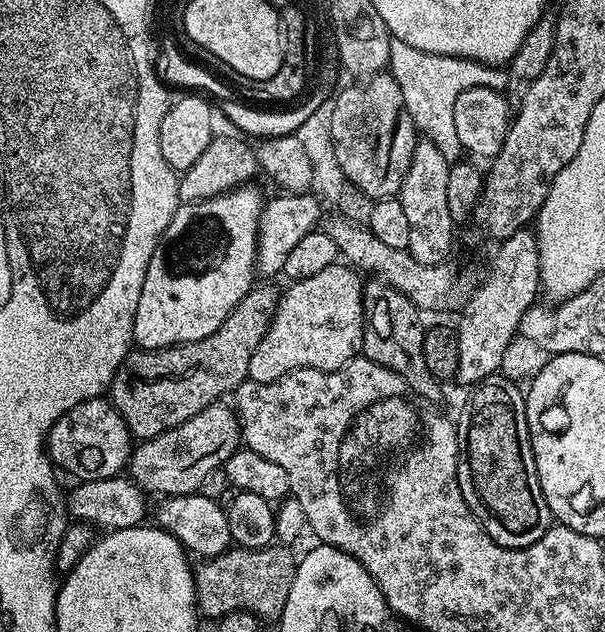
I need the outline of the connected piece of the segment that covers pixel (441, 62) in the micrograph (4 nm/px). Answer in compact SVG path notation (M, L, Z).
M393 40L390 46L387 71L398 82L402 90L402 102L406 102L406 110L416 123L419 133L434 142L434 146L438 146L438 150L442 150L442 154L450 162L459 161L462 156L454 127L454 101L458 94L471 88L489 88L495 92L504 92L508 87L507 67L483 64L461 56L443 56L414 50L414 46L406 46L406 42L401 40Z

